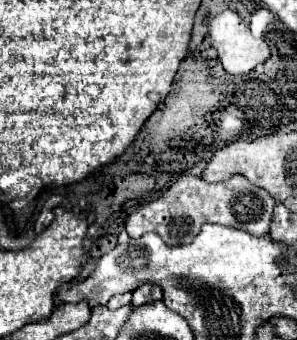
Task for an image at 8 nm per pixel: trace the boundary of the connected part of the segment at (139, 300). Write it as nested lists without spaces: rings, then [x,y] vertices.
[[[148,282],[148,284],[142,284],[140,288],[134,290],[132,304],[134,306],[144,306],[144,304],[150,304],[150,302],[156,302],[156,300],[162,300],[162,288]]]

